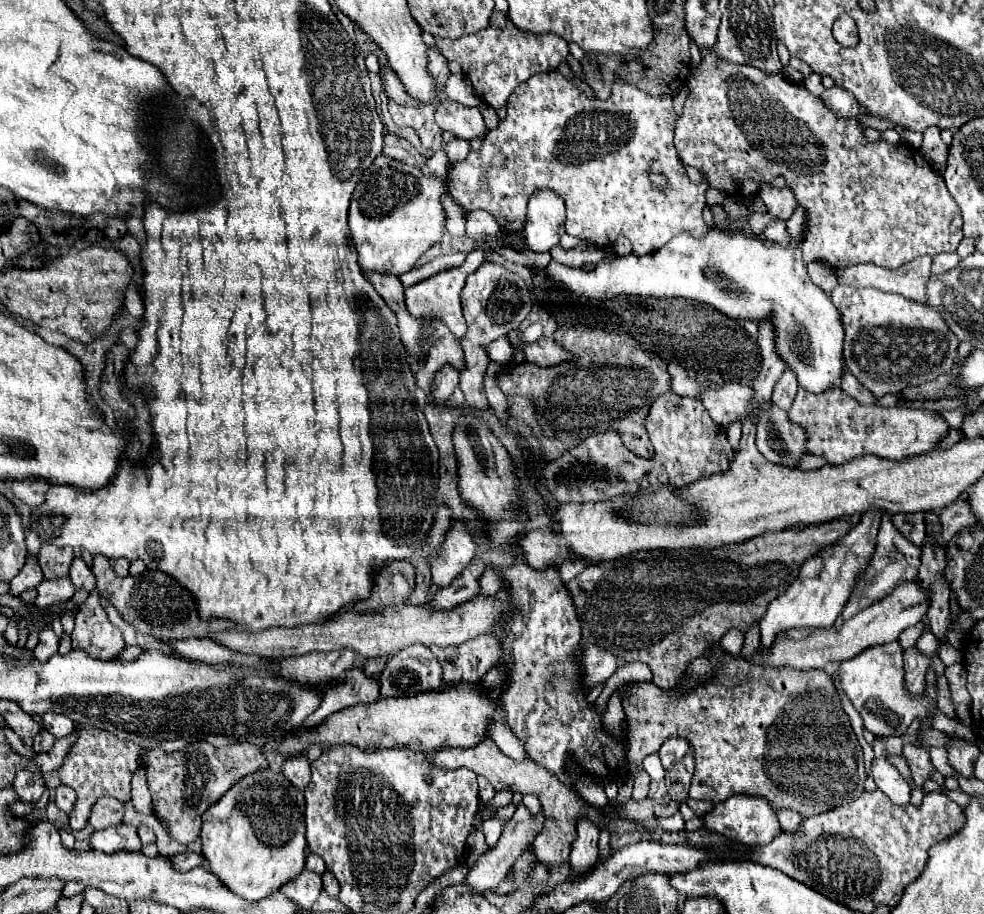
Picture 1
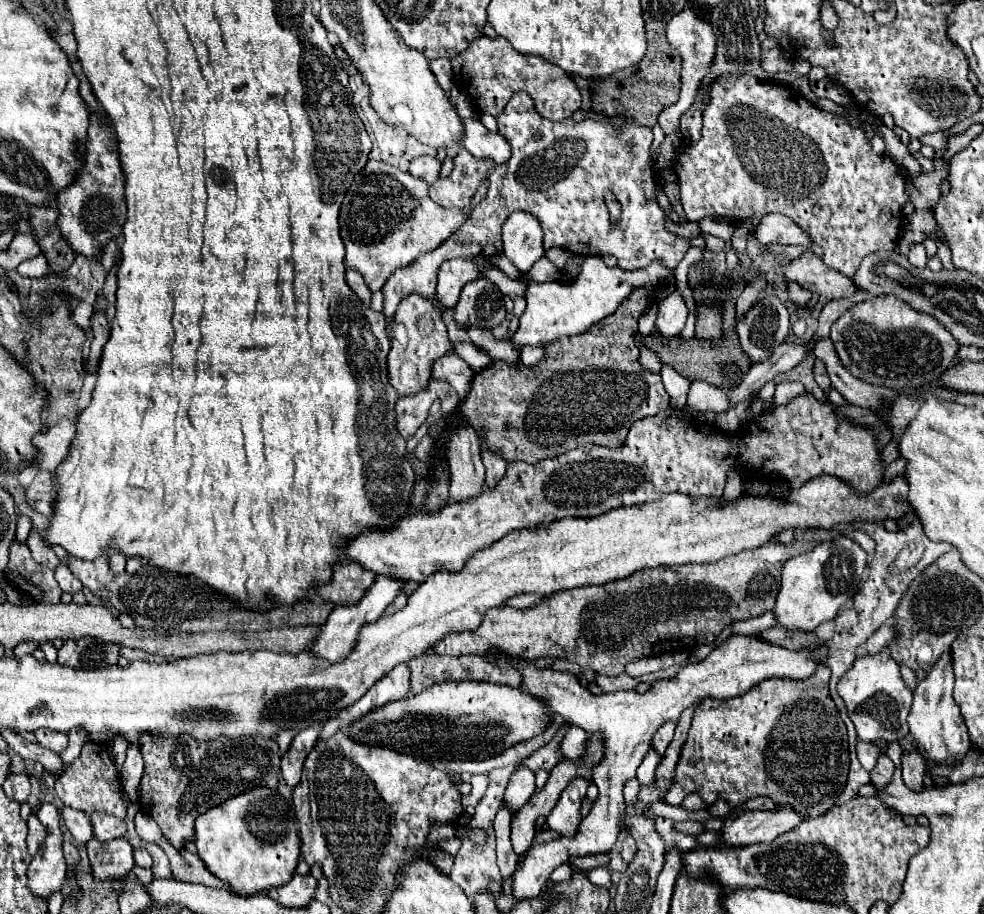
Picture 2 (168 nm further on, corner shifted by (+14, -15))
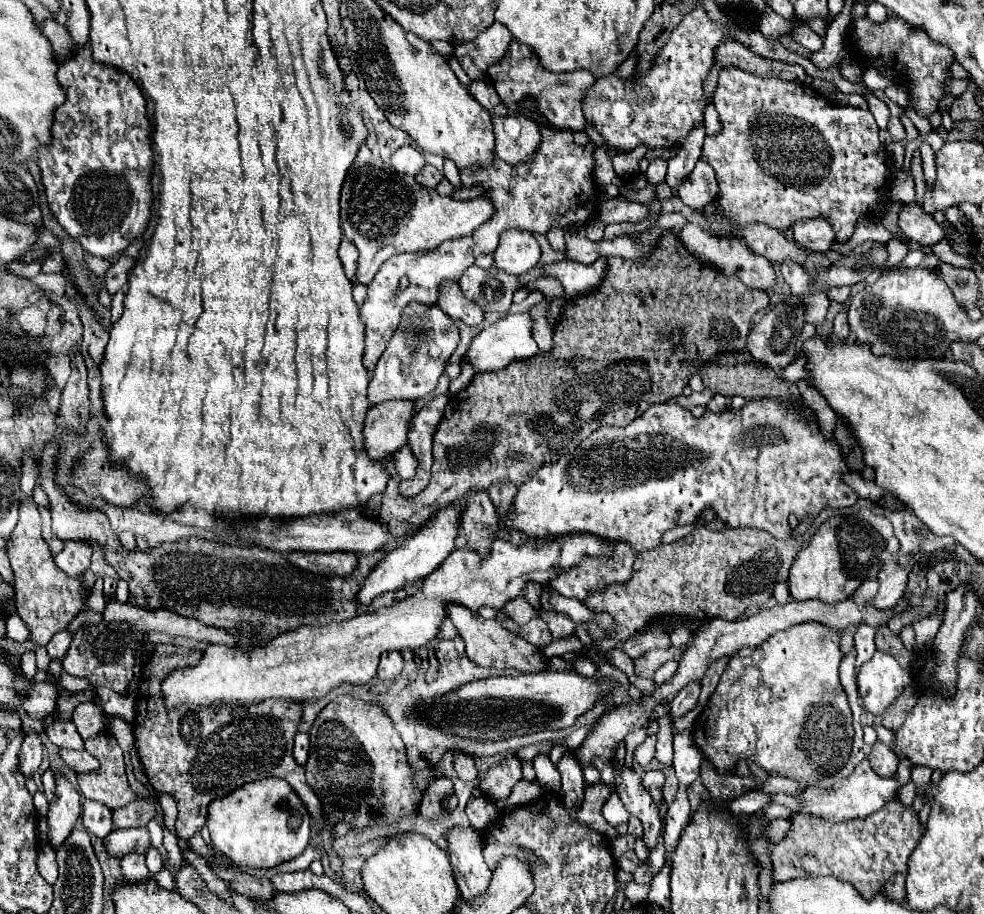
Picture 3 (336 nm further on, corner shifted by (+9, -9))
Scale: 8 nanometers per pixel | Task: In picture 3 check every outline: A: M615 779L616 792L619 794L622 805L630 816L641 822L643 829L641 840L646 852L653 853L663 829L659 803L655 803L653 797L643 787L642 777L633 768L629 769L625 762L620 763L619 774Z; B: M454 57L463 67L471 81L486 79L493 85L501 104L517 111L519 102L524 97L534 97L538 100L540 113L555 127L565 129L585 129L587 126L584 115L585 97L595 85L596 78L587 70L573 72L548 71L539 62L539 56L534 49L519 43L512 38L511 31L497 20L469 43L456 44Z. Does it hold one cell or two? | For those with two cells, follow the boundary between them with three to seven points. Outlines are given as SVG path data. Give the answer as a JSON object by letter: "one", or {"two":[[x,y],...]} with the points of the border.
{"A":"one","B":{"two":[[511,37],[502,55],[485,70],[486,78]]}}

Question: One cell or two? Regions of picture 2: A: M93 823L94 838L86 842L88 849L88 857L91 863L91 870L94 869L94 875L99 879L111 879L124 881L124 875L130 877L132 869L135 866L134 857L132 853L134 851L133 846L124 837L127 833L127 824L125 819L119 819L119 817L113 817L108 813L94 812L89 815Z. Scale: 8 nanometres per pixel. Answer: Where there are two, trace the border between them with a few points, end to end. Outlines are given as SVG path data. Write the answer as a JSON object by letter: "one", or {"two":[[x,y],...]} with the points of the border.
{"A":{"two":[[123,837],[119,836],[106,841],[94,838]]}}

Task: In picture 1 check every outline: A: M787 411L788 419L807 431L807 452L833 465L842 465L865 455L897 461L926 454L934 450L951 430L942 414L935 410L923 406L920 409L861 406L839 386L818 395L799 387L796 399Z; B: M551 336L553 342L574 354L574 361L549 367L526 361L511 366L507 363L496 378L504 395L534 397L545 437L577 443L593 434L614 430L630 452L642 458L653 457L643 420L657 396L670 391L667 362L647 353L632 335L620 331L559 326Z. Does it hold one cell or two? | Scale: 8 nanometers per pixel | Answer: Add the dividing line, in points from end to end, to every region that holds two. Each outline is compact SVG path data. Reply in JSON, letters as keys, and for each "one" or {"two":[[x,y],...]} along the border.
{"A":"one","B":"one"}

